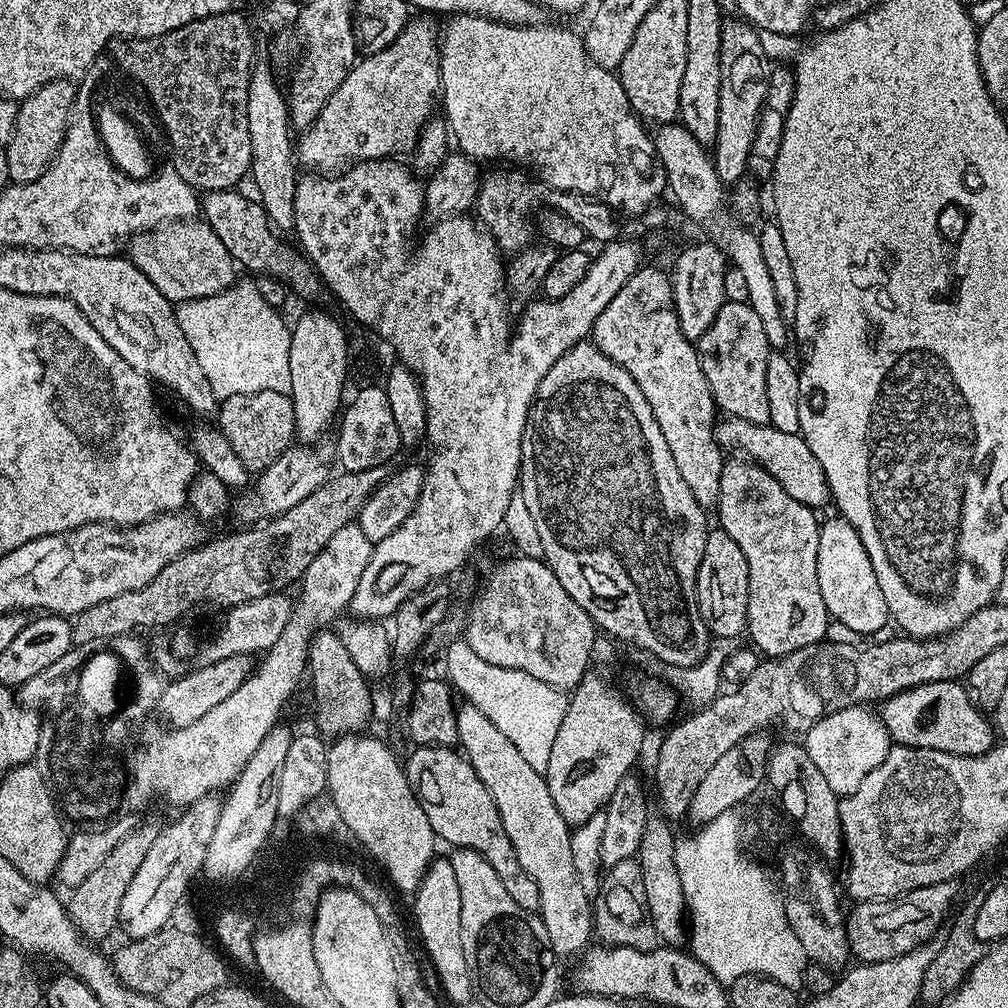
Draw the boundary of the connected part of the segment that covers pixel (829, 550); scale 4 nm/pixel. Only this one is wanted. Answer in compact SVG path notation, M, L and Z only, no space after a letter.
M825 519L821 523L818 538L818 586L822 590L829 617L835 623L837 620L842 627L861 632L864 636L880 632L884 623L889 623L890 617L874 566L870 564L870 554L866 552L866 546L862 546L862 538L858 538L858 530L854 530L849 520L835 519Z

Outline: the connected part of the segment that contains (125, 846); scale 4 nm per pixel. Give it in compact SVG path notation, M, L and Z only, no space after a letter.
M133 831L124 840L118 842L106 855L106 860L91 871L76 888L71 889L70 896L67 897L66 907L68 917L72 920L72 925L78 929L89 941L100 942L111 934L112 928L117 927L120 917L120 906L122 904L122 894L126 892L126 886L130 884L130 878L138 874L138 866L142 866L142 858L152 845L153 833Z

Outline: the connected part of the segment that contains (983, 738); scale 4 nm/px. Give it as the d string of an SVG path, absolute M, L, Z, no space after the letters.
M939 680L908 688L879 705L878 715L896 744L942 750L955 756L981 756L997 743L994 724L968 697L967 687L955 680Z

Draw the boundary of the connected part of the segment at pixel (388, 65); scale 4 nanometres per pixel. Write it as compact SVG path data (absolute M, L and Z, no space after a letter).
M416 14L409 19L408 25L394 38L386 50L373 52L357 59L352 65L342 86L334 90L326 106L318 114L313 124L309 124L304 136L299 137L294 148L294 156L308 170L336 170L349 162L378 160L391 157L399 148L404 148L419 133L420 129L433 115L432 107L437 107L440 92L440 41L441 29L431 15Z

